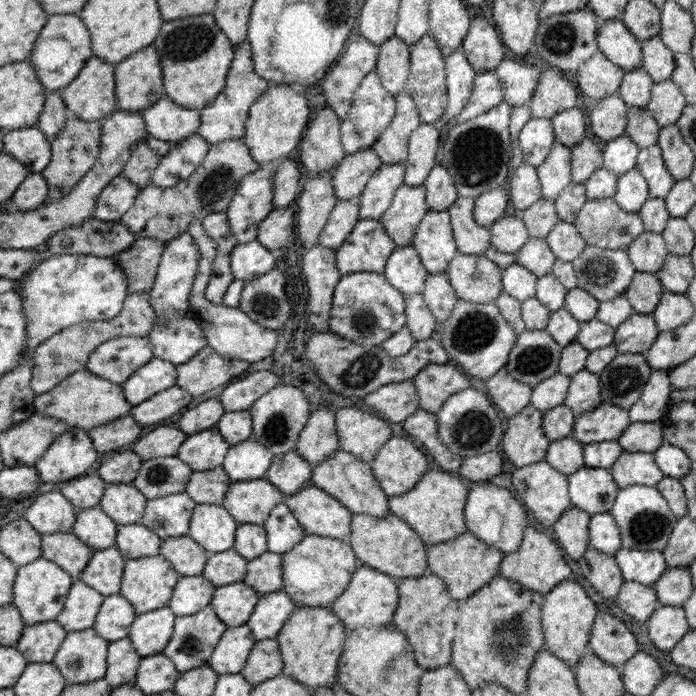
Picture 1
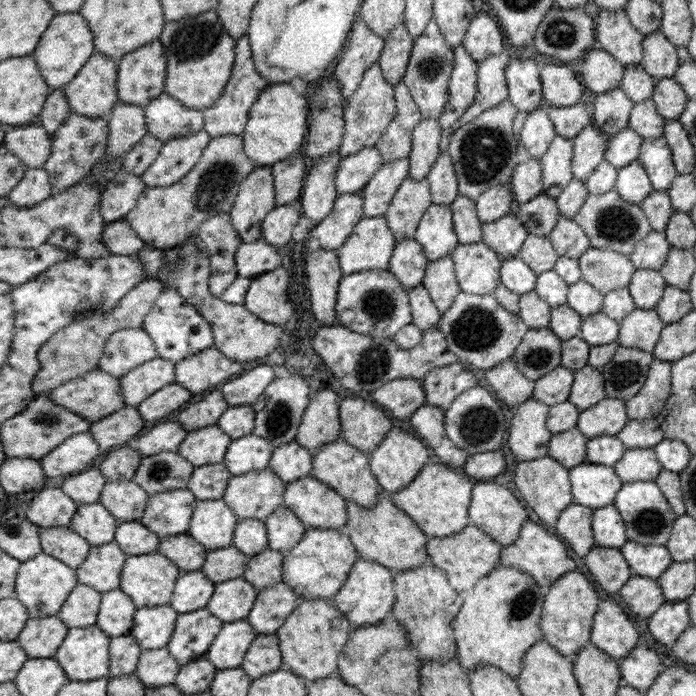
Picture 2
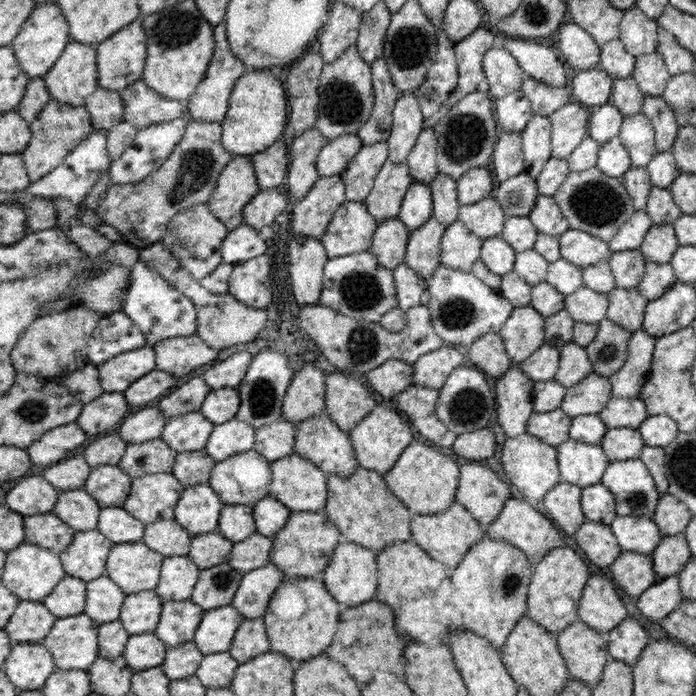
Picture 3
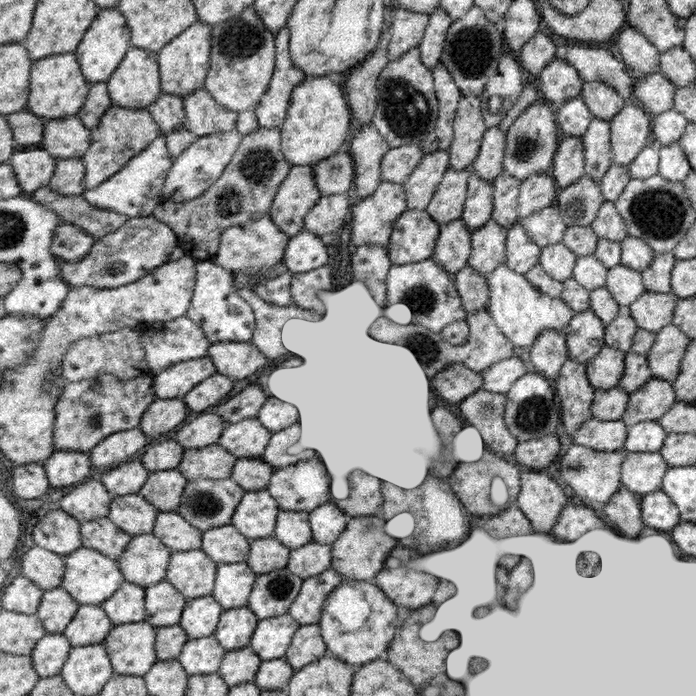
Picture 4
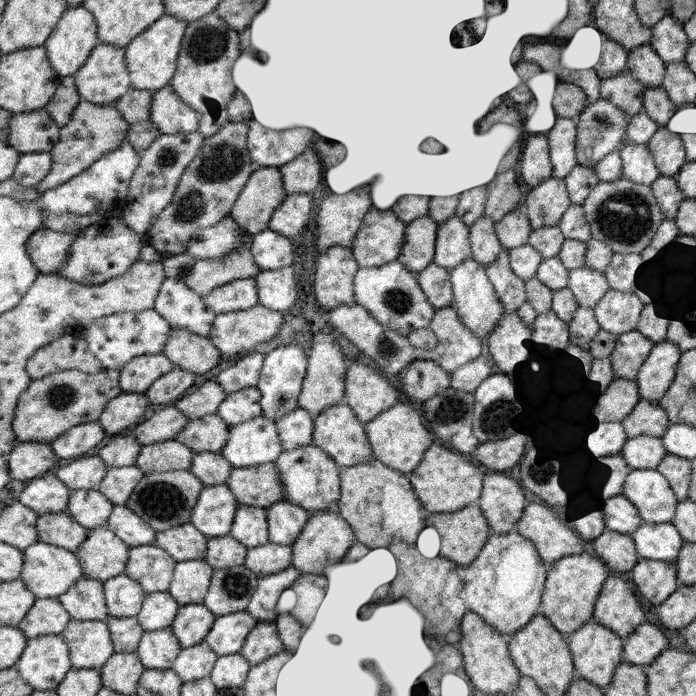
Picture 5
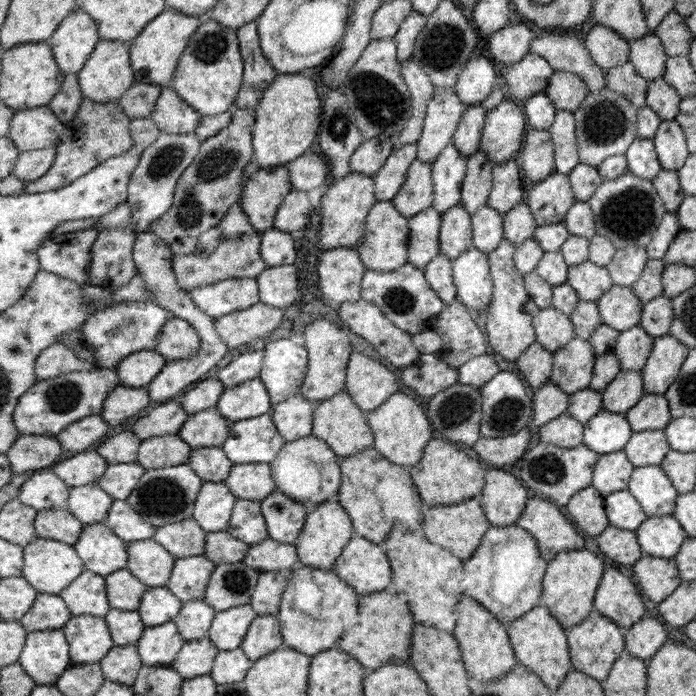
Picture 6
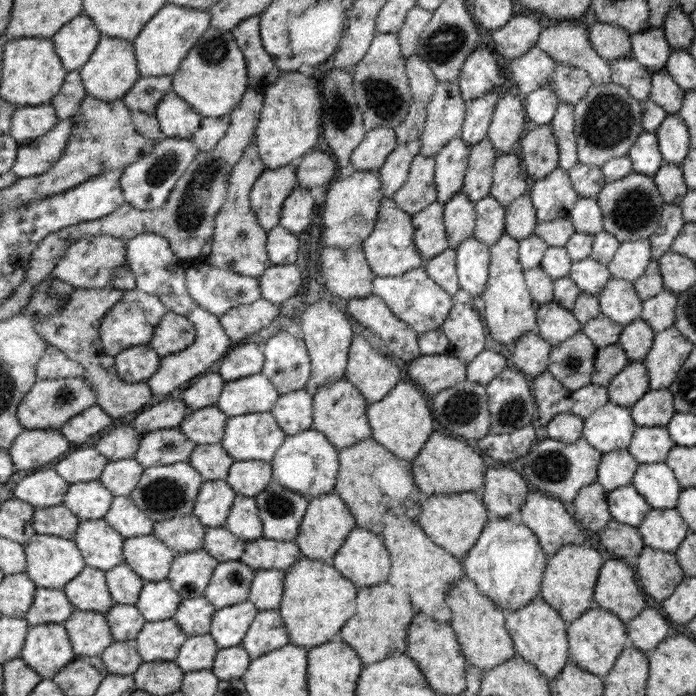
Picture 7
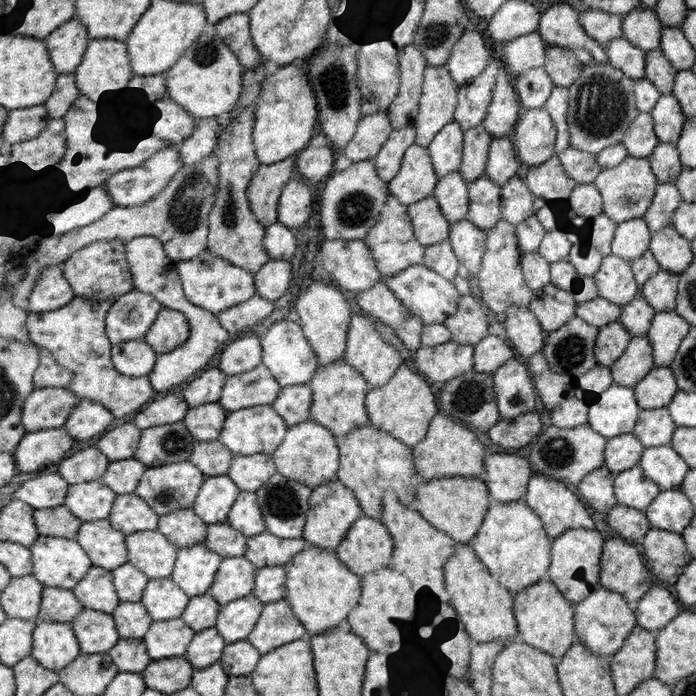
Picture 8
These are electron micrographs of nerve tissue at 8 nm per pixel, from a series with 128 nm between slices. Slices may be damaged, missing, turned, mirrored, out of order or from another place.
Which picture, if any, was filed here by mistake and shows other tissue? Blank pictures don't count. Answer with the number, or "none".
none

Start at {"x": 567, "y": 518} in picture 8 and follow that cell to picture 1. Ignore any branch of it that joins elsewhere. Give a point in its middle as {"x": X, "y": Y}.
{"x": 539, "y": 565}

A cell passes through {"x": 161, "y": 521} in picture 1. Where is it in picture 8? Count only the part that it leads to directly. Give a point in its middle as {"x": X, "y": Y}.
{"x": 177, "y": 486}

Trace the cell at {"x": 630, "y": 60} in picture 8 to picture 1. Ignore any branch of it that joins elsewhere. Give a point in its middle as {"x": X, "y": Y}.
{"x": 607, "y": 121}

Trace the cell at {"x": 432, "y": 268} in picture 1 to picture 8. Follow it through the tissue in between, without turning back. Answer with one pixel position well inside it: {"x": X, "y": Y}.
{"x": 447, "y": 149}

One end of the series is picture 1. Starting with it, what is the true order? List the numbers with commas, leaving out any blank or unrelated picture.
1, 2, 3, 4, 5, 6, 7, 8

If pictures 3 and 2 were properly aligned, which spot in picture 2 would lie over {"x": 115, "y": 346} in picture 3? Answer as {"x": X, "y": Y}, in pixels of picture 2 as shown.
{"x": 134, "y": 355}

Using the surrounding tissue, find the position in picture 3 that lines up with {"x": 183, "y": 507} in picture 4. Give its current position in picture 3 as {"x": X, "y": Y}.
{"x": 125, "y": 497}

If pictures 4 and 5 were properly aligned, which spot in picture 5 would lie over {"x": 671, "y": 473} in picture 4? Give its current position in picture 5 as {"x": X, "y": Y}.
{"x": 630, "y": 480}

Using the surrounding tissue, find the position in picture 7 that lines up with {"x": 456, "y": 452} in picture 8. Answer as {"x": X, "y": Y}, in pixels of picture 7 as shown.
{"x": 455, "y": 460}

